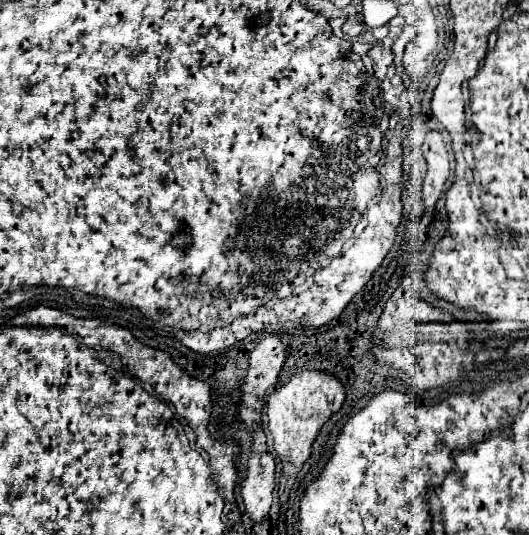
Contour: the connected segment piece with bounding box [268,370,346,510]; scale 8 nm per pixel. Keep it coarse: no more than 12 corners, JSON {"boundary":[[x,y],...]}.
{"boundary":[[302,370],[268,398],[286,510],[296,474],[346,392],[330,372]]}

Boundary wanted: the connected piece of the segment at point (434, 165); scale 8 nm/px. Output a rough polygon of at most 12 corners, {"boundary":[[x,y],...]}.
{"boundary":[[428,132],[422,144],[428,172],[424,196],[444,190],[450,158],[440,132]]}

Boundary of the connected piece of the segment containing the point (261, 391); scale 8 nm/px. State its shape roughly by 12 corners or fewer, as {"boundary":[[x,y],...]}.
{"boundary":[[268,334],[250,354],[244,396],[276,384],[286,346]]}

